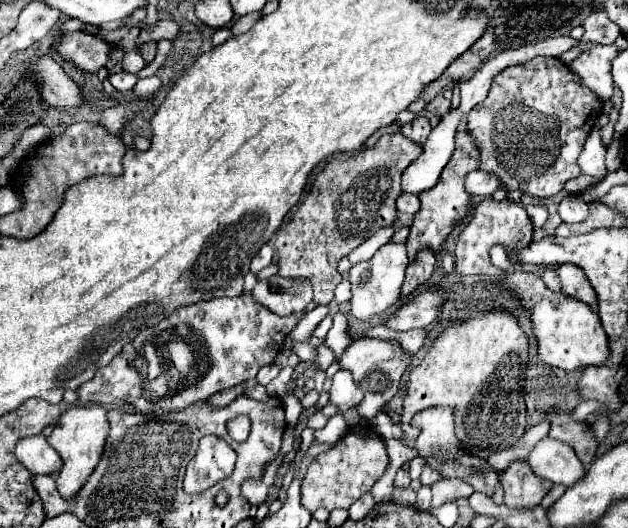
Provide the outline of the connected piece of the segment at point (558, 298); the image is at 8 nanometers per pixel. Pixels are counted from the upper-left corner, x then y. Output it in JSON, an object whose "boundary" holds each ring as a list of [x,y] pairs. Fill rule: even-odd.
{"boundary":[[[517,270],[509,274],[501,282],[501,286],[515,292],[521,298],[521,304],[529,310],[535,336],[539,340],[539,358],[545,364],[571,372],[577,368],[603,366],[607,362],[607,356],[611,354],[609,340],[607,340],[607,334],[603,332],[603,324],[599,324],[599,314],[591,306],[571,296],[565,296],[563,292],[549,290],[545,282],[541,280],[541,276],[533,272]]]}

